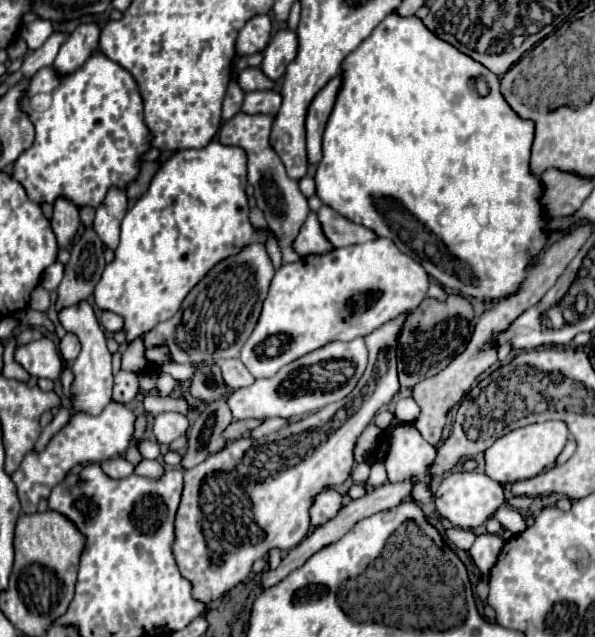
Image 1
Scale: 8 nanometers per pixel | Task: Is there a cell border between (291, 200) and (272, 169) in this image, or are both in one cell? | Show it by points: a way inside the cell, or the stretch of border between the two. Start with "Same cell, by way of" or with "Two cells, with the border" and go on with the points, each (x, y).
Same cell, by way of (287, 194)

